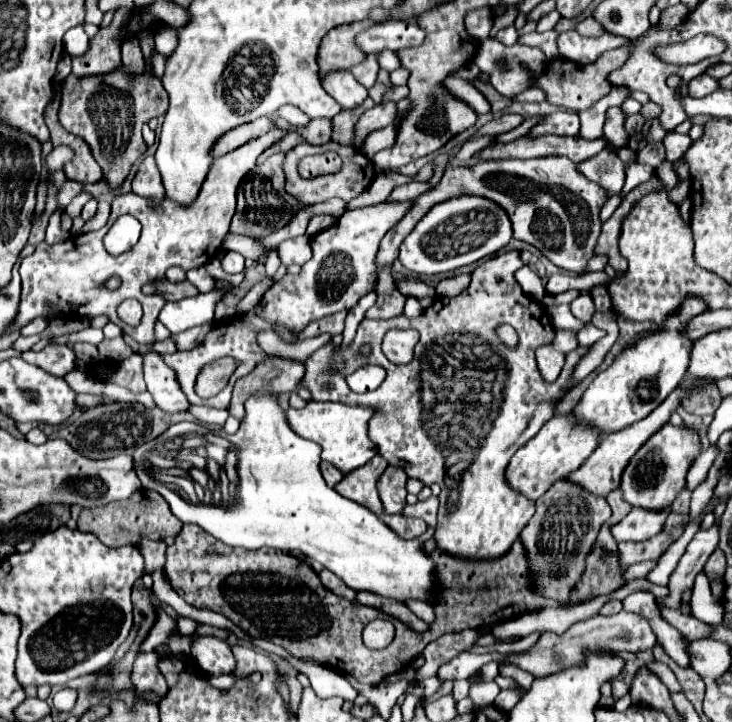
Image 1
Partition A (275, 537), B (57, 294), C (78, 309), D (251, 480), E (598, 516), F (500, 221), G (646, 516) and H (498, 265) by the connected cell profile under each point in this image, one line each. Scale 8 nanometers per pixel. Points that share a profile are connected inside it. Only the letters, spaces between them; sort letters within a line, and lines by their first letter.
A D
B C
E
F
G
H

